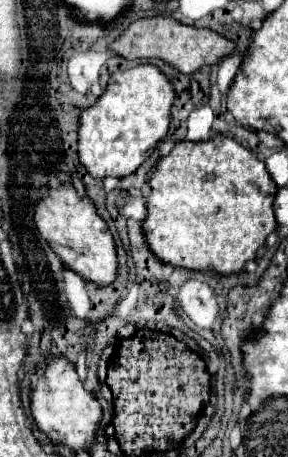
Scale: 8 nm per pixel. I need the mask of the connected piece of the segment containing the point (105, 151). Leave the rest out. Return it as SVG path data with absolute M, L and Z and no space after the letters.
M153 64L113 72L99 100L79 116L79 162L97 180L133 174L167 136L173 100L173 86Z

